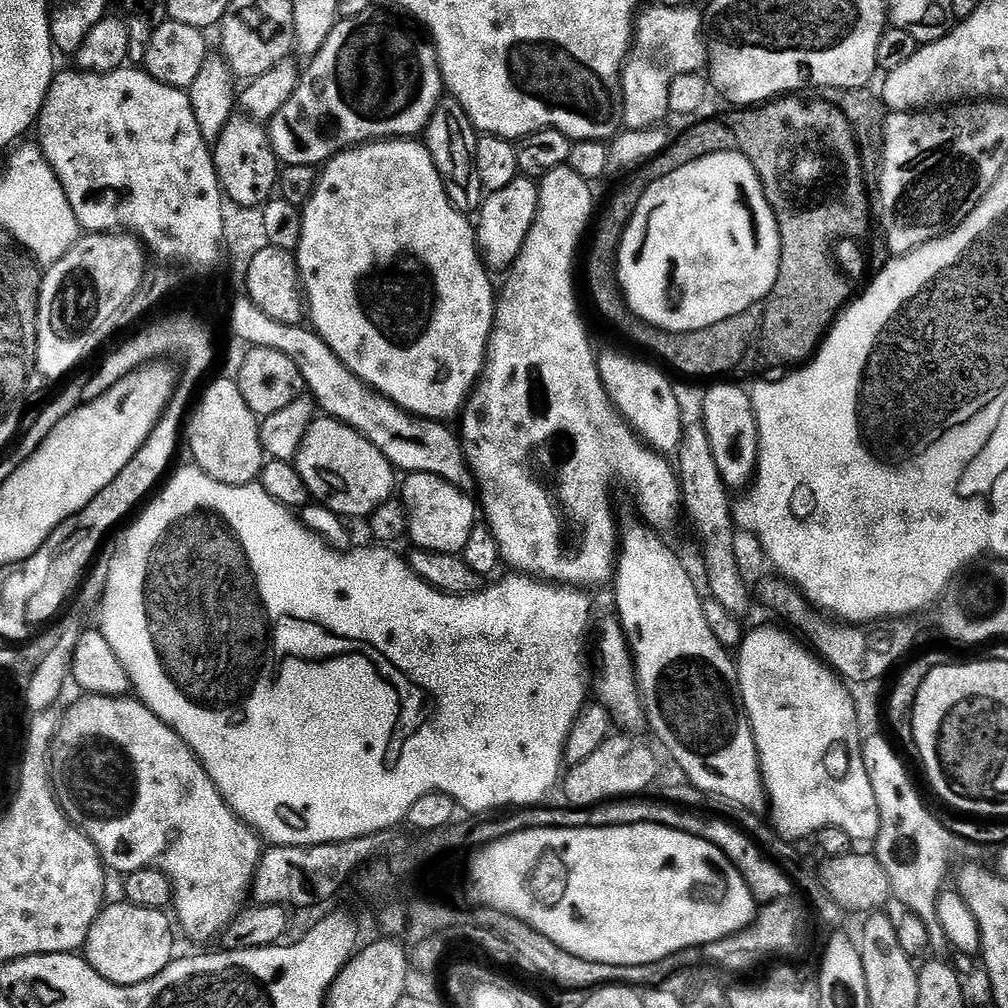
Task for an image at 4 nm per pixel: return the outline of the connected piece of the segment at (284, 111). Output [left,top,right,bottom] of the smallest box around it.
[267,10,446,167]

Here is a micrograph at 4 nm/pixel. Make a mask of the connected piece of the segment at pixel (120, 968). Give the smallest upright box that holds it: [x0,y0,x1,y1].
[82,903,173,986]

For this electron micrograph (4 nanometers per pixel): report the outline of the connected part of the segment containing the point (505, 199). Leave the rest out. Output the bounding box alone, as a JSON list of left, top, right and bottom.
[474,174,539,273]

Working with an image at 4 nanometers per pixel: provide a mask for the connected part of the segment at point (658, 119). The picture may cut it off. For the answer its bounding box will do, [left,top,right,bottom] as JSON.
[620,6,706,130]

